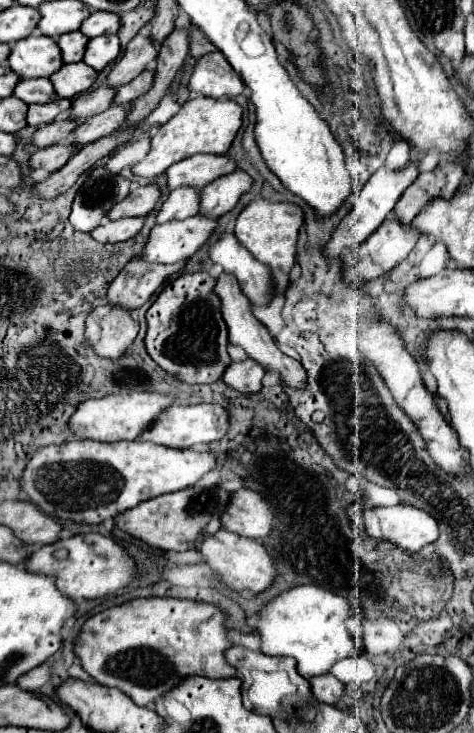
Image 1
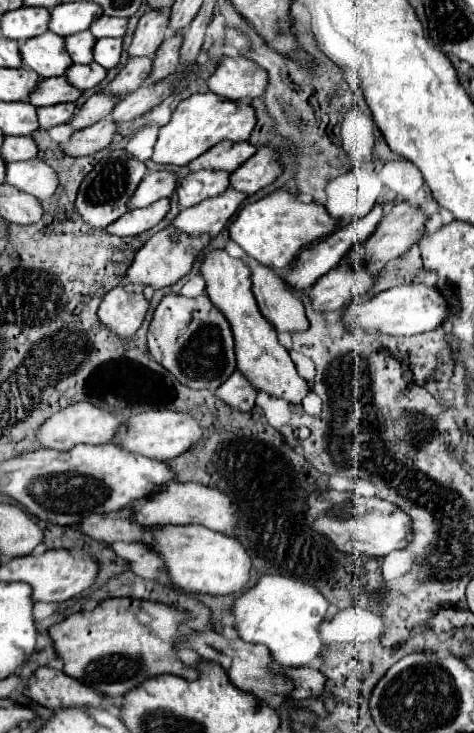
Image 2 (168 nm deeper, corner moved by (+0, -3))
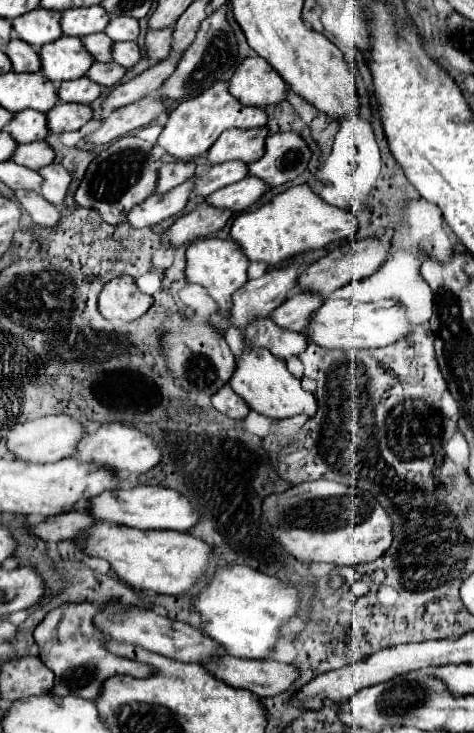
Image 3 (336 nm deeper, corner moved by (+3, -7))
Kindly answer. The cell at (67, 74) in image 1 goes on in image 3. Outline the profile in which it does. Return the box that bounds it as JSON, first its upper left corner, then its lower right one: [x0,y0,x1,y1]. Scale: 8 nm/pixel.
[87,62,125,88]

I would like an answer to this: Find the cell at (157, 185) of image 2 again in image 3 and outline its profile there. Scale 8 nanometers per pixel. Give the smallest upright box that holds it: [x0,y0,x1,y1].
[155,162,195,194]

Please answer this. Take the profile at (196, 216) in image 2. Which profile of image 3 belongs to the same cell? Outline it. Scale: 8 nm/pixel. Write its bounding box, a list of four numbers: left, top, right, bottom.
[205,176,267,212]

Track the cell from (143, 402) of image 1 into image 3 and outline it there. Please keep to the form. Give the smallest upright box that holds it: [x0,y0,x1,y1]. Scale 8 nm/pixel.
[7,414,87,464]

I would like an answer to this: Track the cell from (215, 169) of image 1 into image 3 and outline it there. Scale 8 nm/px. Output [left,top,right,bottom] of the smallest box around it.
[207,128,267,164]

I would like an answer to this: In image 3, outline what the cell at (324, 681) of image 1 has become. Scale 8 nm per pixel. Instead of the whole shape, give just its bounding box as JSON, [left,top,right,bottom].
[207,656,301,698]

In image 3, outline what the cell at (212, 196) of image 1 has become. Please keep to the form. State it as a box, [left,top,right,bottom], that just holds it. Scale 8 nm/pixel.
[249,134,311,188]

